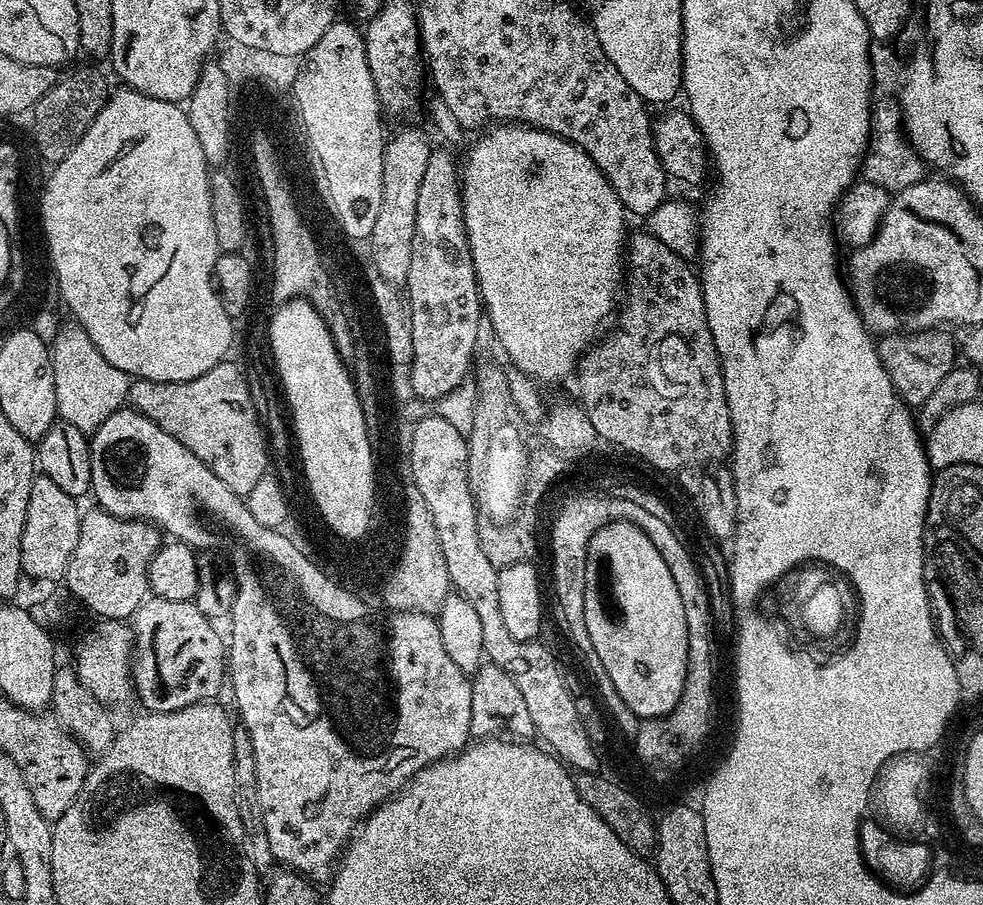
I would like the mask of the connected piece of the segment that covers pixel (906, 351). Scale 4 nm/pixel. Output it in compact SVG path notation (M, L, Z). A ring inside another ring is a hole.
M932 330L927 334L893 334L880 336L878 347L882 364L892 379L896 392L912 408L923 405L934 389L958 364L958 340L948 330Z

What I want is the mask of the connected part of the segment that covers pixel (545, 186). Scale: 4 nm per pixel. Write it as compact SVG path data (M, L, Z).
M519 122L497 123L480 135L484 134L485 136L480 136L473 142L468 157L462 160L460 184L460 206L464 210L464 229L468 235L468 249L476 271L476 285L480 287L482 308L486 313L487 323L488 320L492 323L492 332L496 335L497 342L504 347L505 354L512 359L513 369L517 373L531 376L533 381L541 385L542 383L556 384L567 376L569 379L575 373L580 357L597 343L601 335L600 323L611 314L612 307L614 307L613 312L617 307L618 297L622 292L622 281L626 276L626 235L624 236L626 209L618 194L614 194L614 186L610 186L602 170L598 170L596 163L577 144L555 136L553 132L530 128L527 124Z

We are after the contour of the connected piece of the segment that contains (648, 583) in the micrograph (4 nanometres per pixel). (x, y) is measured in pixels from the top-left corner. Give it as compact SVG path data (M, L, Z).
M623 518L613 519L590 538L586 560L586 590L584 591L586 634L594 646L594 654L606 666L614 690L630 706L641 720L658 720L669 716L682 698L682 690L688 674L688 631L686 610L682 606L682 594L674 586L674 574L666 566L666 558L650 542L650 538L637 524Z

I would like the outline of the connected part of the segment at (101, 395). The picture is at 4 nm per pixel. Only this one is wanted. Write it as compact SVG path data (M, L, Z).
M66 320L61 323L58 334L51 343L52 369L55 374L55 398L57 415L86 434L96 432L117 409L127 401L131 379L122 370L112 366L102 354L90 336L82 330L79 323Z

